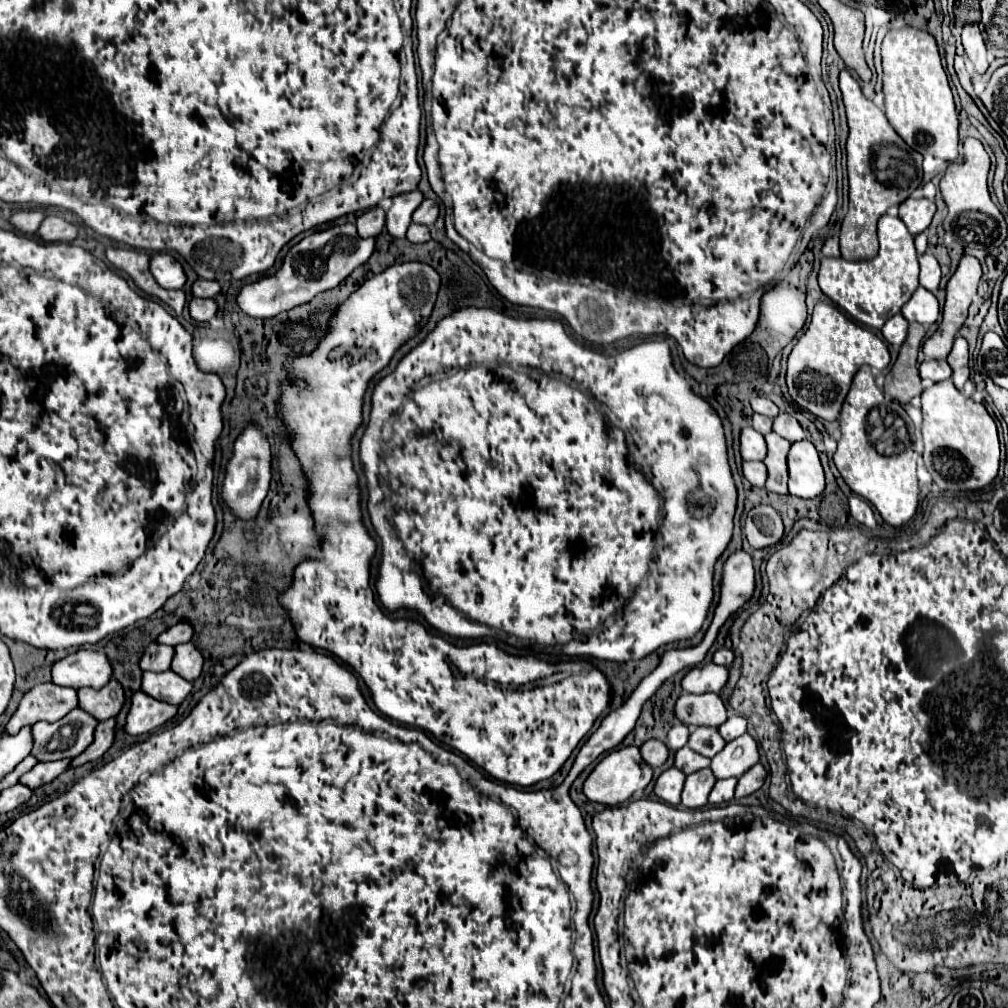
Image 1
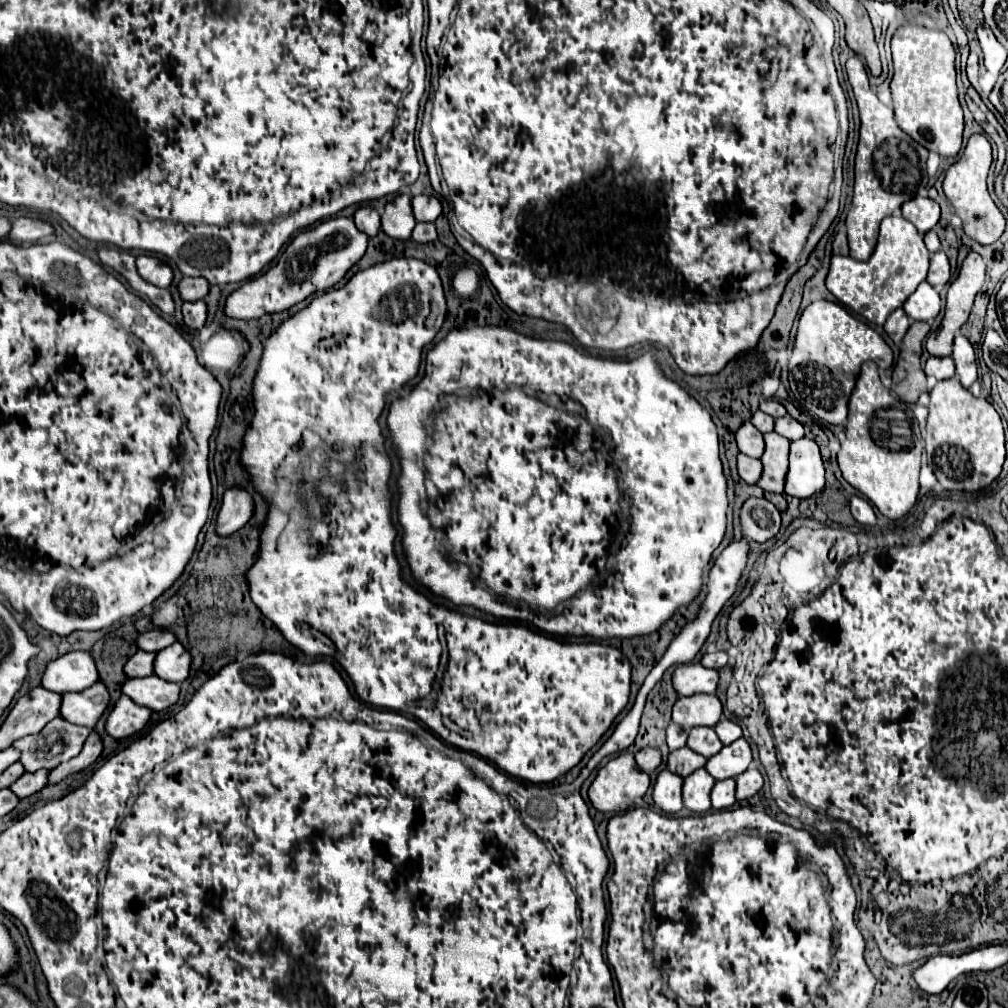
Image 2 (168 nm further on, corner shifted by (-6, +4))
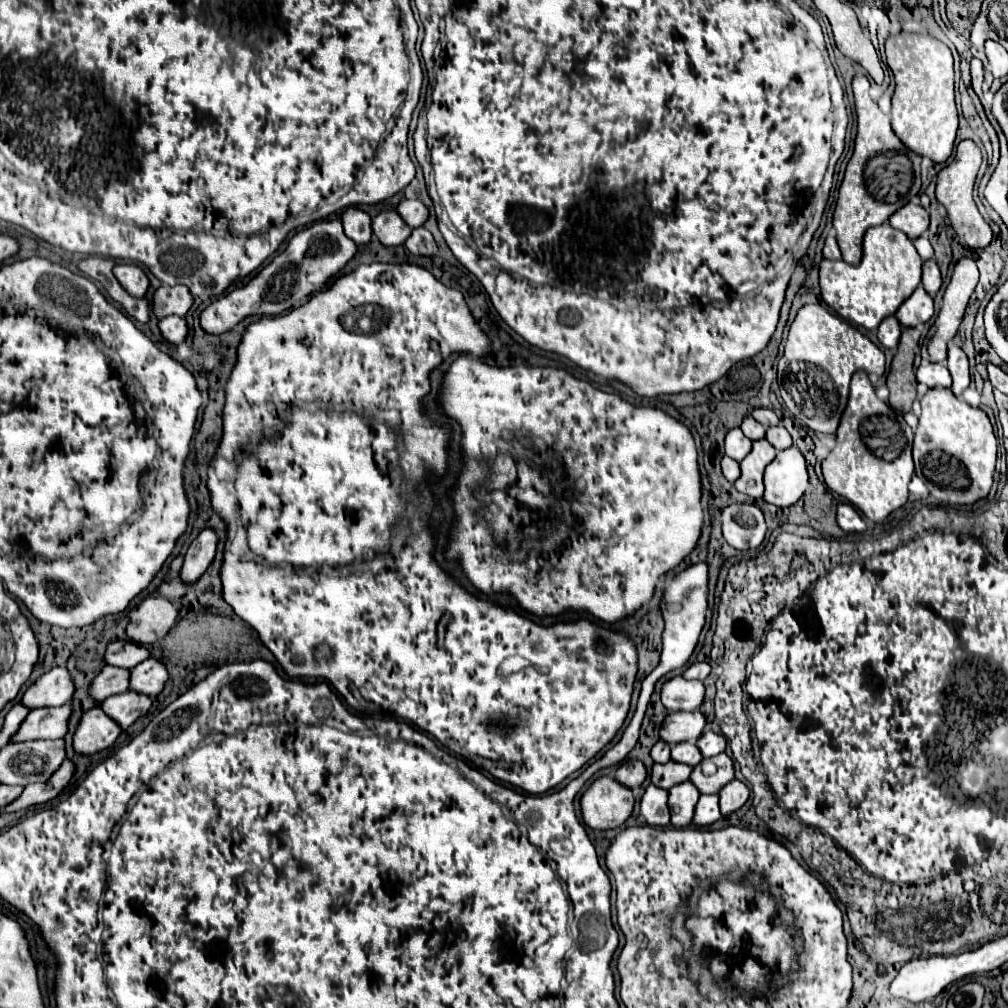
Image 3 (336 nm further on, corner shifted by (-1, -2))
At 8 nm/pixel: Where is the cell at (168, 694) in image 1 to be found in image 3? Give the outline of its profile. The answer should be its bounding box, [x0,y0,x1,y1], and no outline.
[100,690,152,728]

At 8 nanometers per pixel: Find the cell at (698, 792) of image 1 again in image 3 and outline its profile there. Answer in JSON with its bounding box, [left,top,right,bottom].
[670,780,700,826]

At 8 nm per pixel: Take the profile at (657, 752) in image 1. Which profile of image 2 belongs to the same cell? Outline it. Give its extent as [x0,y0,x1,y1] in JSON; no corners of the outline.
[635,748,661,774]

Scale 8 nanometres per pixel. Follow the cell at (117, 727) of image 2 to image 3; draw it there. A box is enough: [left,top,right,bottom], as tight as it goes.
[74,706,122,754]

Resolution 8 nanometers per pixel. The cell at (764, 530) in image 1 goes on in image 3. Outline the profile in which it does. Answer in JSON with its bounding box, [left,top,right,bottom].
[722,504,766,550]

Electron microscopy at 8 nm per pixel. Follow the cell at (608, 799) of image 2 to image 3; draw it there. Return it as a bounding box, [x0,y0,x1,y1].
[582,776,636,830]

